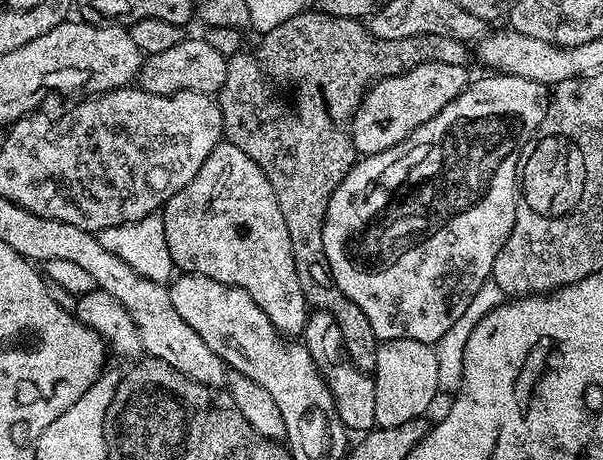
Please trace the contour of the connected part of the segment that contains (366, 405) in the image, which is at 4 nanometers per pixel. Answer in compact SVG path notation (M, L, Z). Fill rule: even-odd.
M324 309L308 312L301 343L307 348L309 355L313 355L319 374L325 379L333 395L337 415L347 430L355 432L356 429L356 434L362 435L376 428L377 391L374 376L358 369L349 359L341 343L341 330L337 327L337 319L333 319L333 315L329 315L329 311Z

